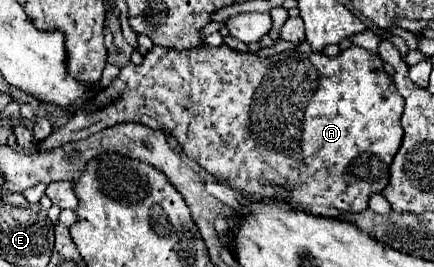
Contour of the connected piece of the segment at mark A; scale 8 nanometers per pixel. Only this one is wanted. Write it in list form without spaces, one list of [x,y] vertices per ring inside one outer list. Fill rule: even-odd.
[[[205,44],[181,52],[153,46],[143,58],[143,64],[123,66],[113,84],[101,90],[95,100],[117,102],[107,104],[97,112],[75,112],[65,126],[53,130],[51,136],[39,142],[39,150],[55,150],[67,142],[83,140],[121,122],[141,122],[149,128],[169,130],[191,160],[211,176],[227,180],[235,190],[265,202],[283,194],[287,202],[303,208],[331,206],[341,212],[363,212],[369,196],[383,192],[387,186],[391,160],[403,140],[399,122],[405,100],[385,72],[381,56],[359,46],[339,52],[335,58],[321,52],[303,54],[297,50],[259,58],[249,52],[237,54],[227,44],[219,48]],[[265,186],[279,186],[285,190],[263,190]]]

